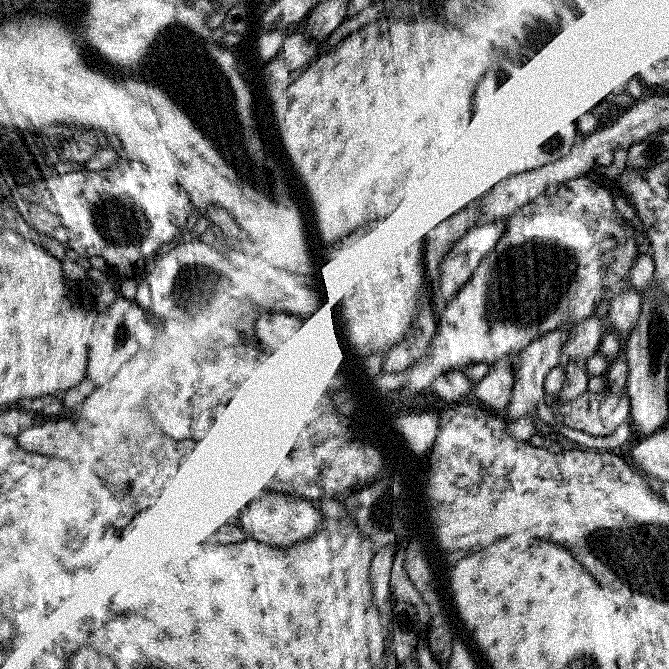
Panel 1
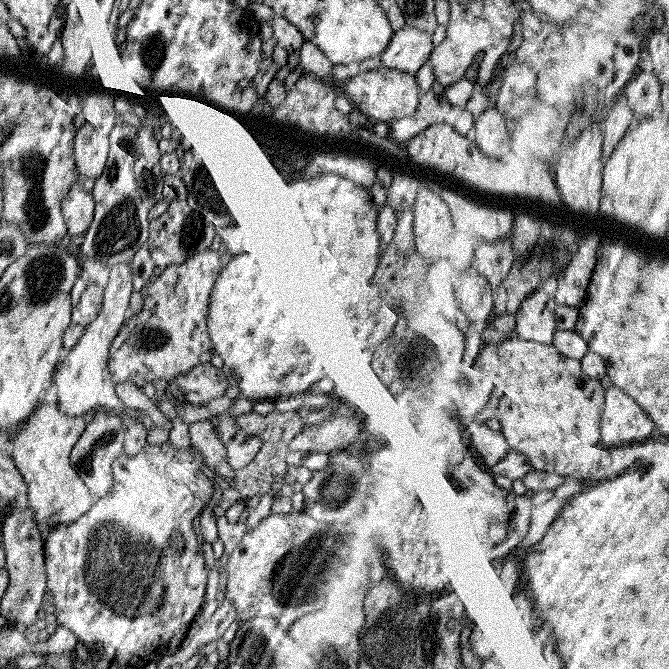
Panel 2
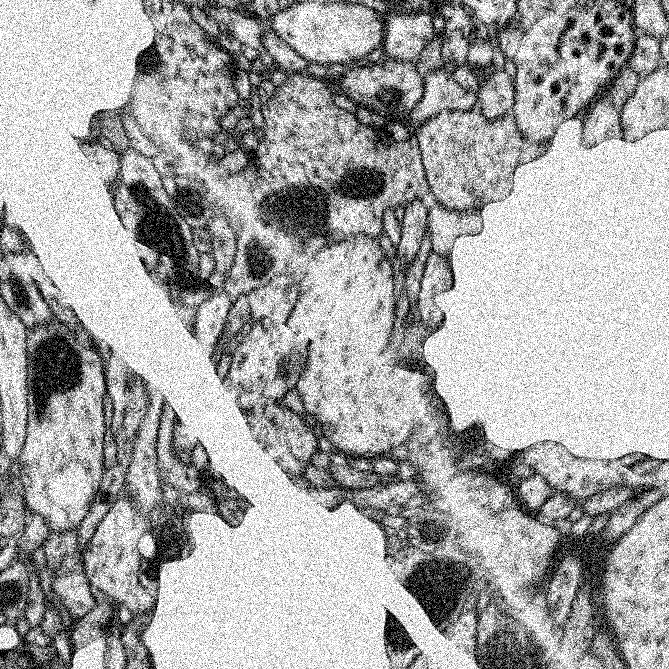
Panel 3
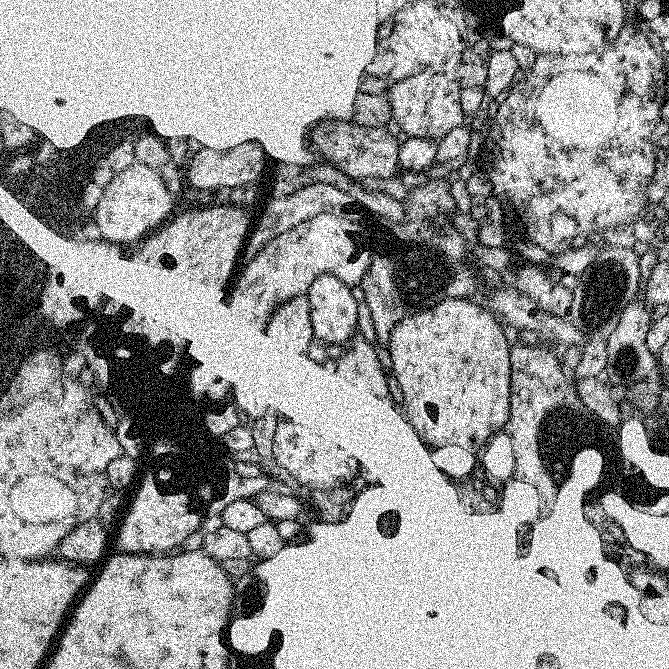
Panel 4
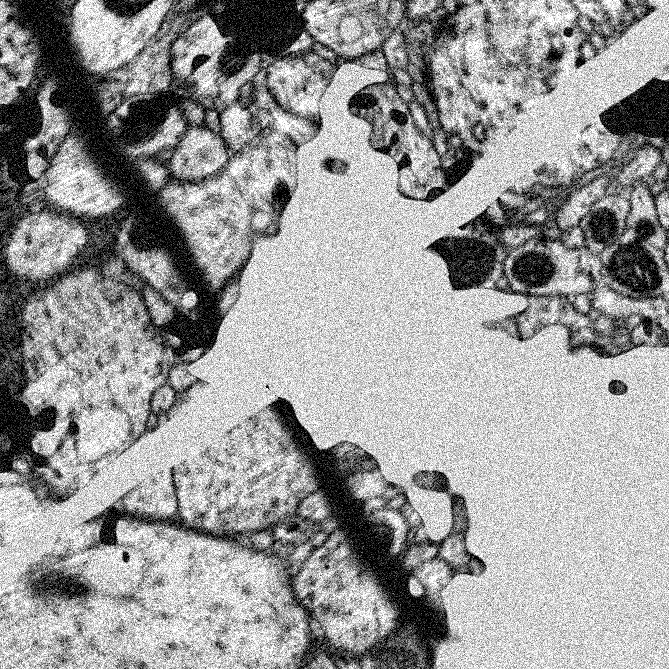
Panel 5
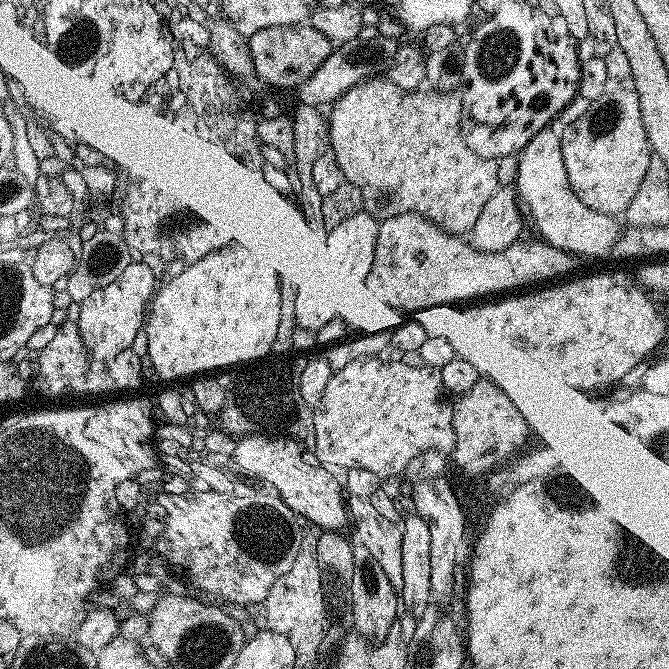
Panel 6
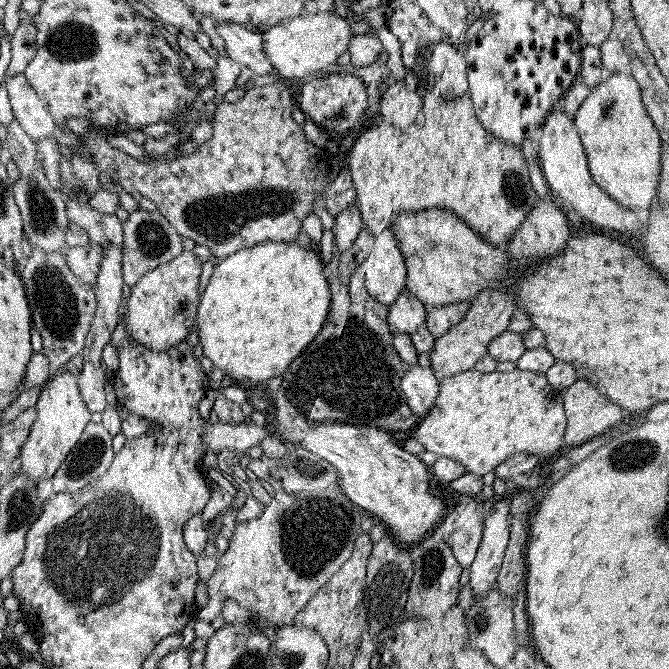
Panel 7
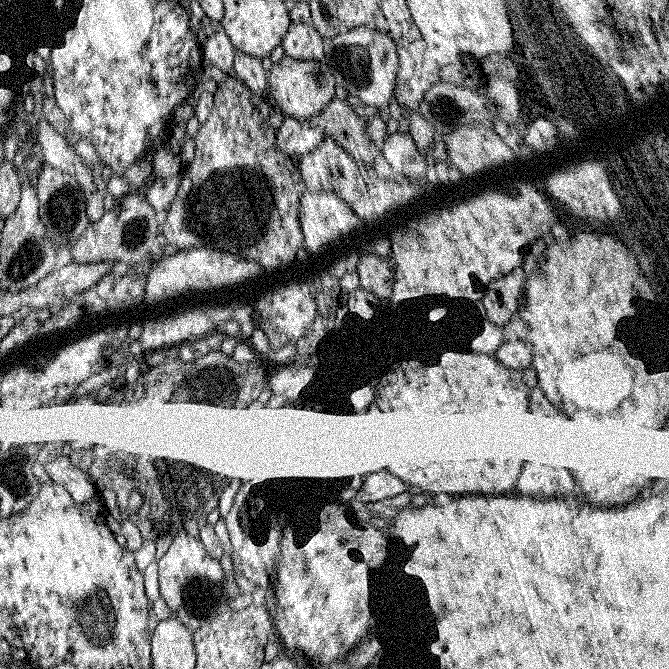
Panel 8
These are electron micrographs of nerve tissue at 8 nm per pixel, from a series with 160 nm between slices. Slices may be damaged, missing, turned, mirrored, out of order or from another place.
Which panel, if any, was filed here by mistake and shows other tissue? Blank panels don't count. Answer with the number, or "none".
1

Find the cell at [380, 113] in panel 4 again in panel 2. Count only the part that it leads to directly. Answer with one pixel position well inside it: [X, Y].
[410, 50]

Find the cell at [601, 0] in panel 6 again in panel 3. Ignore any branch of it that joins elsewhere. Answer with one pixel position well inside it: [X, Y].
[648, 13]

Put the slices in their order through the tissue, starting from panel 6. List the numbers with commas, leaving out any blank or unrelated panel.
6, 7, 3, 2, 5, 8, 4

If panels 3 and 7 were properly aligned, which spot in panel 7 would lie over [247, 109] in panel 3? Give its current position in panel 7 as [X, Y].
[192, 117]

